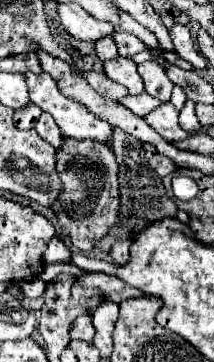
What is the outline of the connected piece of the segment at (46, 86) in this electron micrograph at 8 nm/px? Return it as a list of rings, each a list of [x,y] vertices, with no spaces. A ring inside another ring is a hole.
[[[25,72],[23,76],[25,76],[27,88],[29,88],[31,102],[37,104],[43,112],[49,112],[55,118],[55,122],[57,122],[63,136],[71,136],[71,138],[77,138],[77,140],[99,140],[99,142],[109,142],[111,140],[111,124],[97,118],[95,114],[91,114],[81,102],[65,98],[65,94],[61,92],[57,80],[51,78],[51,74],[47,74],[47,72],[41,72],[41,74]]]

